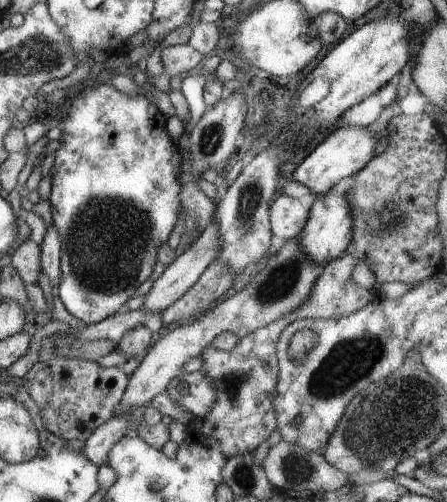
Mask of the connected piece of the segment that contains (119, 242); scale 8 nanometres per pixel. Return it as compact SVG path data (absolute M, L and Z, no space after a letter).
M103 78L92 80L79 95L68 99L62 107L62 116L58 118L60 118L58 127L62 130L59 138L61 146L55 151L54 162L50 171L51 193L49 197L53 219L52 226L57 229L61 241L61 281L58 287L58 295L63 301L64 307L74 317L86 324L97 324L120 311L120 307L124 306L128 299L134 295L137 287L151 276L157 262L158 250L167 243L181 209L182 151L168 135L165 128L166 116L158 110L154 102L151 102L141 93L123 93Z

